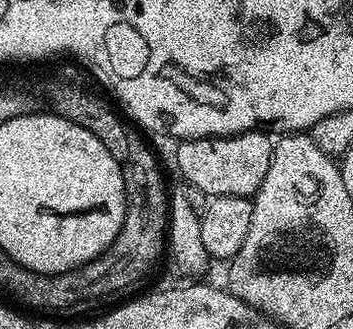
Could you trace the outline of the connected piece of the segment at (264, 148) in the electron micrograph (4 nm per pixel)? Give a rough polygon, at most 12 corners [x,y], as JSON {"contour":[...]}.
{"contour":[[263,131],[179,141],[175,165],[208,198],[254,198],[275,141]]}

